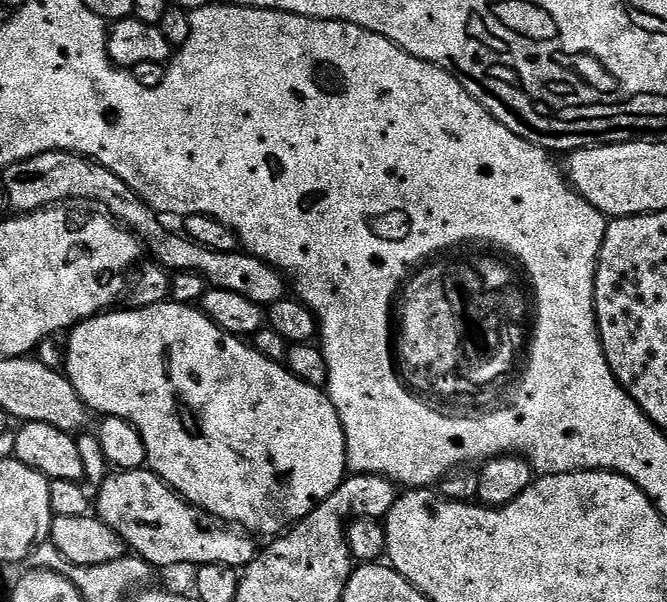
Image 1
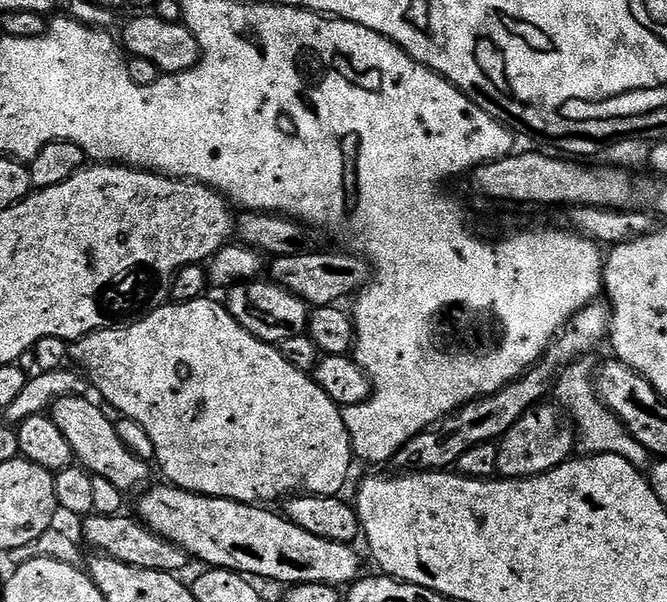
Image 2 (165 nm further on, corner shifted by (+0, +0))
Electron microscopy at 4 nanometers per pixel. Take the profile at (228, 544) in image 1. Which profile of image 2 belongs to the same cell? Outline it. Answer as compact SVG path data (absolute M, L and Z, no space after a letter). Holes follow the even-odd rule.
M167 482L151 488L139 493L140 501L134 512L140 523L186 550L193 561L208 564L204 566L209 569L235 572L248 578L261 576L264 580L277 580L283 586L348 586L361 575L360 556L352 544L318 538L318 534L302 530L302 526L290 522L279 511L271 512L268 509L271 507L201 496L199 492L187 492Z

